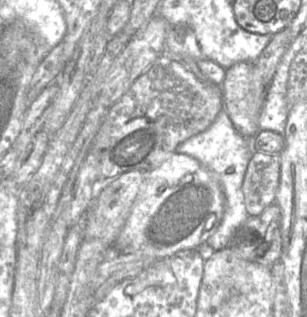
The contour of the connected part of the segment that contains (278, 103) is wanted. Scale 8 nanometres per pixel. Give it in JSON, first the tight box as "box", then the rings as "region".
{"box":[258,65,290,134],"region":[[[290,65],[287,67],[286,78],[280,92],[273,92],[272,88],[269,88],[268,86],[264,105],[258,120],[260,130],[271,130],[280,134],[283,134],[285,131],[285,124],[289,110],[286,98],[289,68]]]}

